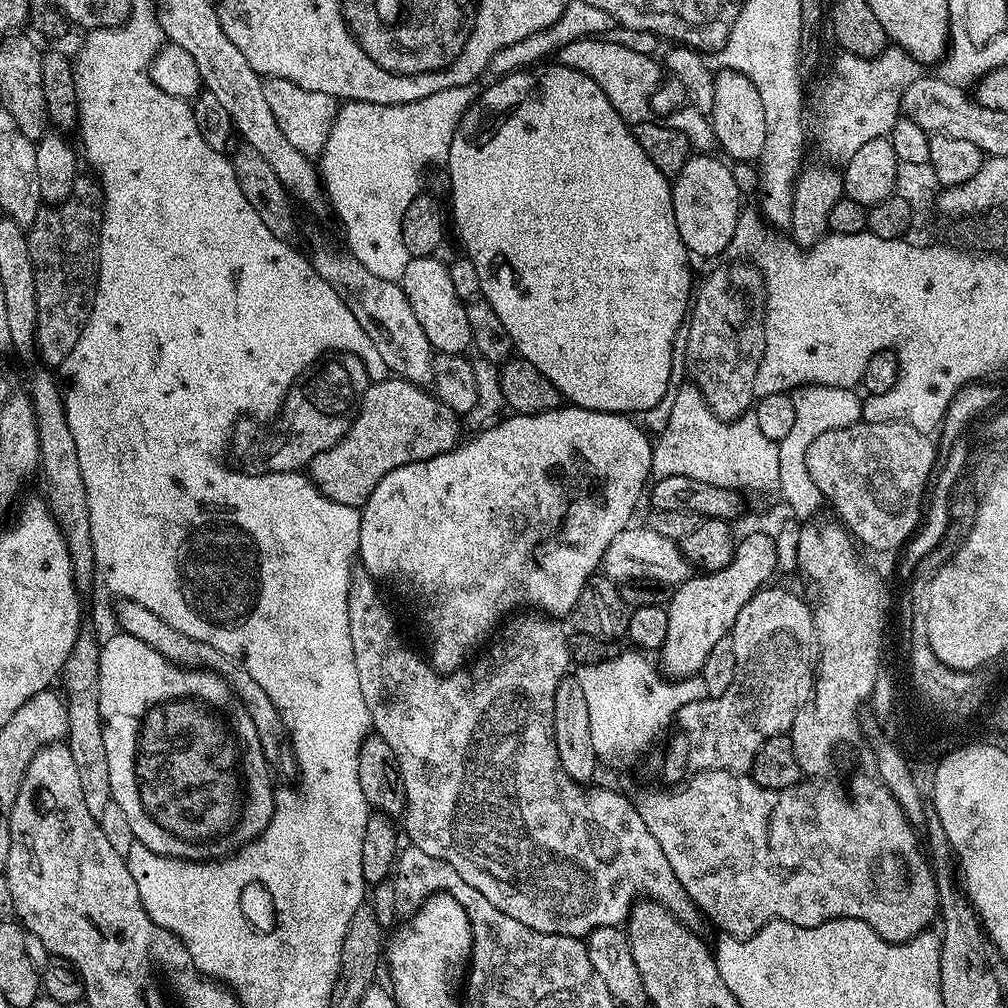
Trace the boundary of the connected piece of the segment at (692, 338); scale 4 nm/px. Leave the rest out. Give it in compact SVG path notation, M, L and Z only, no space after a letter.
M736 263L724 264L705 278L686 320L687 375L723 420L736 420L753 407L754 374L764 357L764 279L755 264Z

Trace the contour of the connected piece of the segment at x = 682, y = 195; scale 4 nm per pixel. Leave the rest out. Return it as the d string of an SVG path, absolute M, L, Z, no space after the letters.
M694 154L673 179L672 205L682 242L691 255L712 258L731 247L742 211L740 188L725 161Z

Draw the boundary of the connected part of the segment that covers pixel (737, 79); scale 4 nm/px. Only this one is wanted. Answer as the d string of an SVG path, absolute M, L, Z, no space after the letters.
M720 70L715 73L714 106L710 113L712 132L725 152L727 159L759 161L766 146L766 114L762 110L762 98L750 78L740 72Z

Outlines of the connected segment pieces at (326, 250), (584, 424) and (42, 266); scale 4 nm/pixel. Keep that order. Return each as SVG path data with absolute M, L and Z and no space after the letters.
M328 240L314 241L312 252L313 270L323 280L330 282L330 286L334 286L334 294L338 294L338 298L346 302L350 314L358 318L358 326L362 326L370 342L378 346L378 354L382 354L382 362L386 362L389 373L412 384L431 385L434 349L426 334L422 334L422 326L414 310L410 310L403 287L395 280L370 274L370 270L366 270L366 266L362 266L362 262L358 262L347 251L336 252L335 246Z
M575 406L551 408L548 412L538 414L508 414L505 420L500 418L489 423L480 430L485 432L478 433L473 440L465 439L446 454L438 454L422 462L410 462L410 466L398 466L398 470L390 470L390 474L386 474L386 478L382 478L378 486L374 486L374 494L370 494L360 513L359 561L361 559L364 562L363 569L373 580L389 580L398 591L412 596L413 606L420 611L420 624L428 635L426 659L437 672L447 674L465 667L477 651L475 648L480 643L483 645L497 631L498 625L509 615L507 612L518 607L520 600L529 600L540 608L548 608L552 604L552 588L559 584L580 586L589 579L588 548L600 550L605 547L604 519L608 516L635 517L640 495L643 492L645 495L650 484L653 441L649 433L632 420L635 419L619 412L591 412Z
M77 175L74 190L61 204L49 204L38 210L38 218L27 228L30 262L34 266L34 290L38 298L35 351L48 364L63 365L74 350L82 330L90 318L96 297L96 278L100 262L100 225L104 218L104 189L95 175Z

